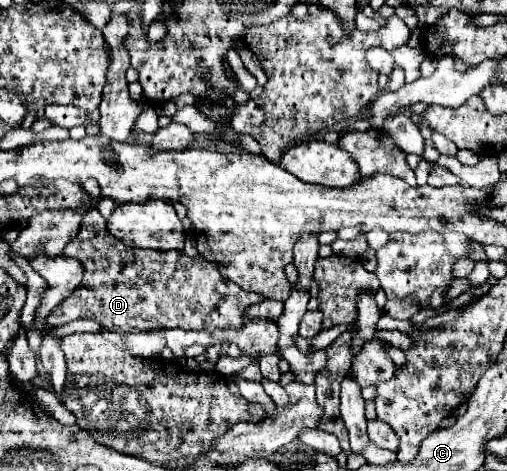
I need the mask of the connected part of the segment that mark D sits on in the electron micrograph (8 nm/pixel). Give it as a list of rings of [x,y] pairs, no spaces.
[[[90,222],[88,226],[82,226],[82,232],[68,242],[64,248],[64,254],[68,258],[76,258],[80,264],[84,264],[84,282],[74,290],[72,296],[68,296],[56,310],[52,310],[50,316],[46,316],[48,326],[60,326],[74,322],[78,318],[96,320],[104,330],[108,332],[136,332],[146,328],[182,328],[182,330],[204,330],[204,332],[216,332],[216,330],[240,330],[244,326],[244,312],[248,306],[258,304],[260,294],[246,292],[224,274],[220,274],[220,266],[216,262],[208,262],[200,256],[188,258],[186,254],[178,250],[142,250],[142,248],[128,248],[118,238],[112,238],[106,228],[96,226],[96,222]]]

